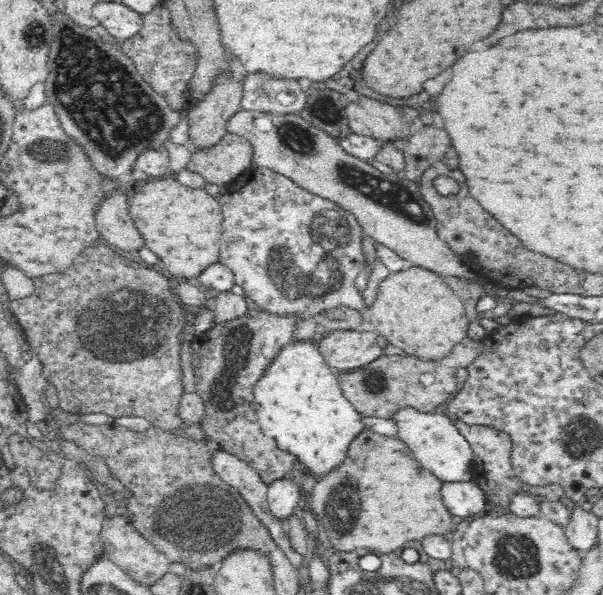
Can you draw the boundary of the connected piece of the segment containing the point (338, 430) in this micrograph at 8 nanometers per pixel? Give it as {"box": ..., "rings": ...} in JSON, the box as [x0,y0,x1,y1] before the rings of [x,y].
{"box":[251,337,365,478],"rings":[[[294,337],[276,350],[275,357],[264,367],[253,385],[251,405],[256,410],[262,432],[272,436],[281,449],[294,453],[315,478],[323,477],[331,467],[340,466],[341,459],[347,453],[347,445],[365,427],[363,415],[342,390],[338,373],[327,366],[317,342],[311,339],[297,340]]]}

